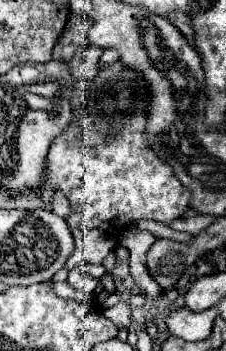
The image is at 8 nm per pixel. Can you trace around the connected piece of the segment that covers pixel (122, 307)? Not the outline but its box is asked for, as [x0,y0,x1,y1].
[104,303,130,329]

